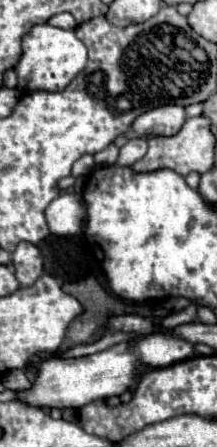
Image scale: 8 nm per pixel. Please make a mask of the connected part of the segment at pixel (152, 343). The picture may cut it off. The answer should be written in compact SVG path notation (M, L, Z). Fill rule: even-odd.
M170 334L146 336L136 344L136 348L138 356L148 368L166 368L194 356L194 348L190 342L178 340Z

